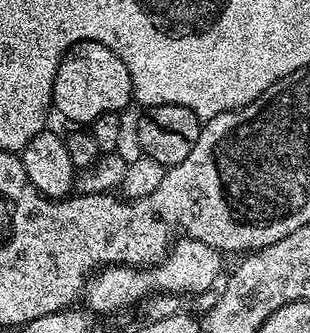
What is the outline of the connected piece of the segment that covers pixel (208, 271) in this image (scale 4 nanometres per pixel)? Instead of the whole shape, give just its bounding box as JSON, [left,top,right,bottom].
[83,237,222,315]

